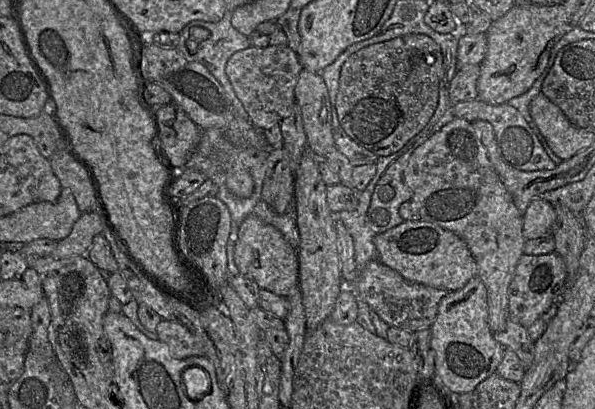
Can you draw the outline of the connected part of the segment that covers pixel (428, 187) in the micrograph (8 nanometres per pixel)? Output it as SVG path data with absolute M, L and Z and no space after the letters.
M454 118L411 154L403 171L403 181L412 191L411 203L417 206L420 220L431 222L453 232L468 246L477 266L477 277L484 283L488 302L488 323L492 332L502 331L510 317L508 287L516 265L523 254L525 238L522 215L495 172L478 132L472 123Z

